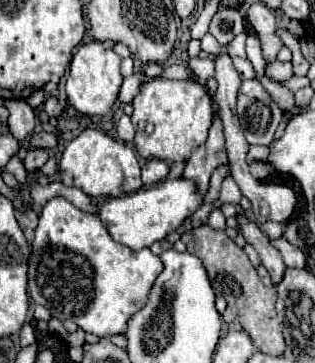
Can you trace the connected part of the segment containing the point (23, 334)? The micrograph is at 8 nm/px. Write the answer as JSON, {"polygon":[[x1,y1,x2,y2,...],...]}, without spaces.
{"polygon":[[25,322,23,328,21,328,21,332,19,332,19,344,21,346,35,344,35,332,33,332,33,326,29,322]]}

